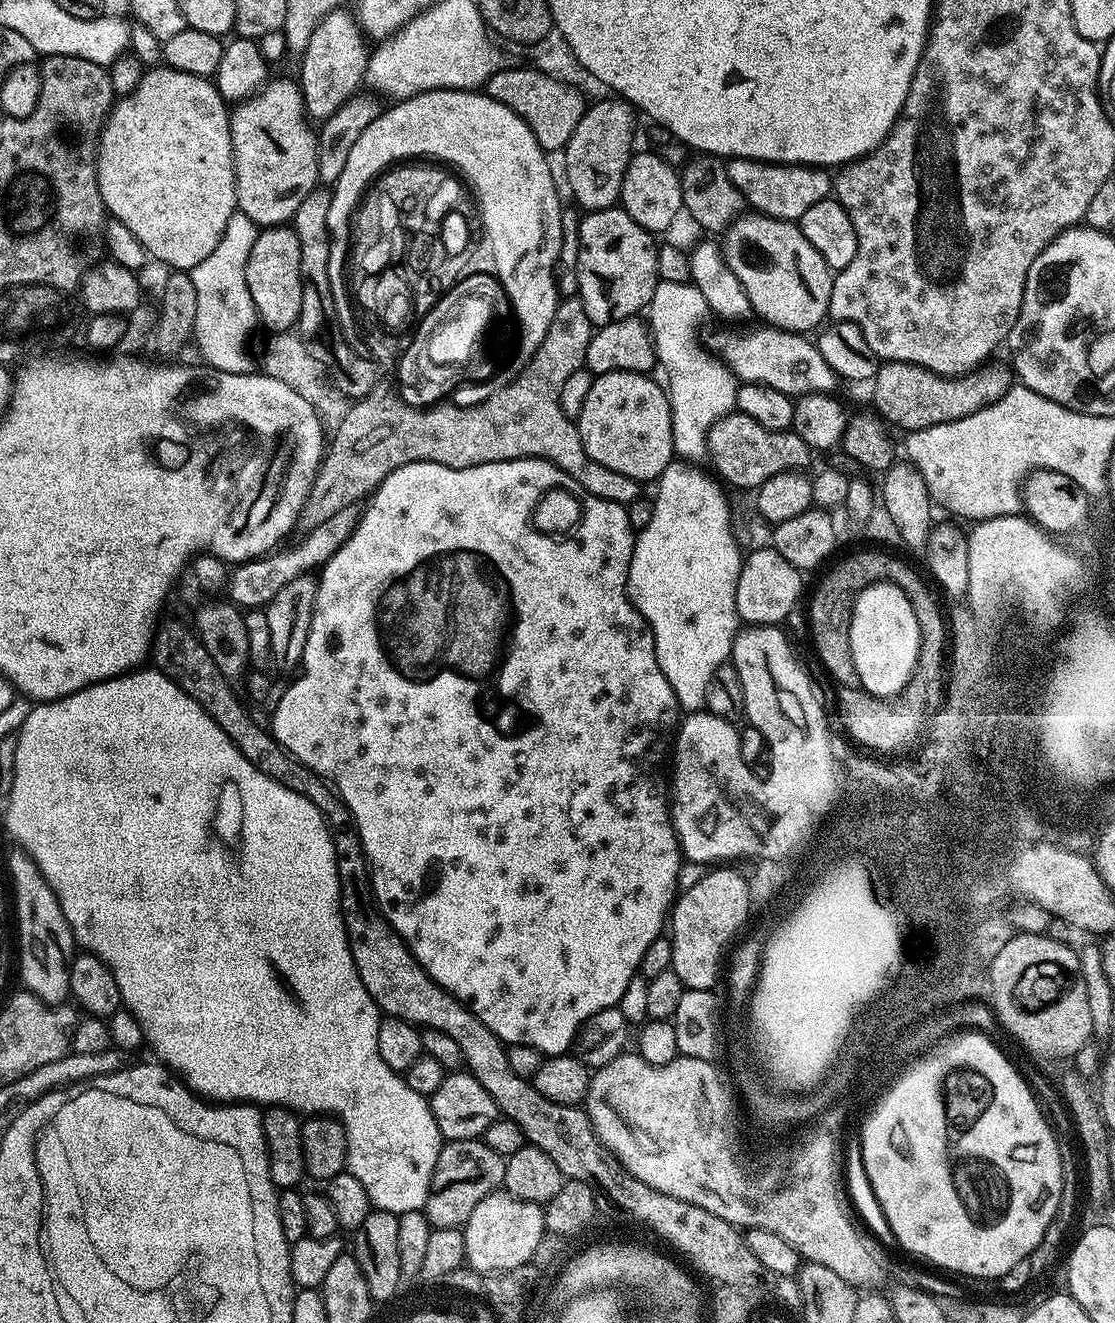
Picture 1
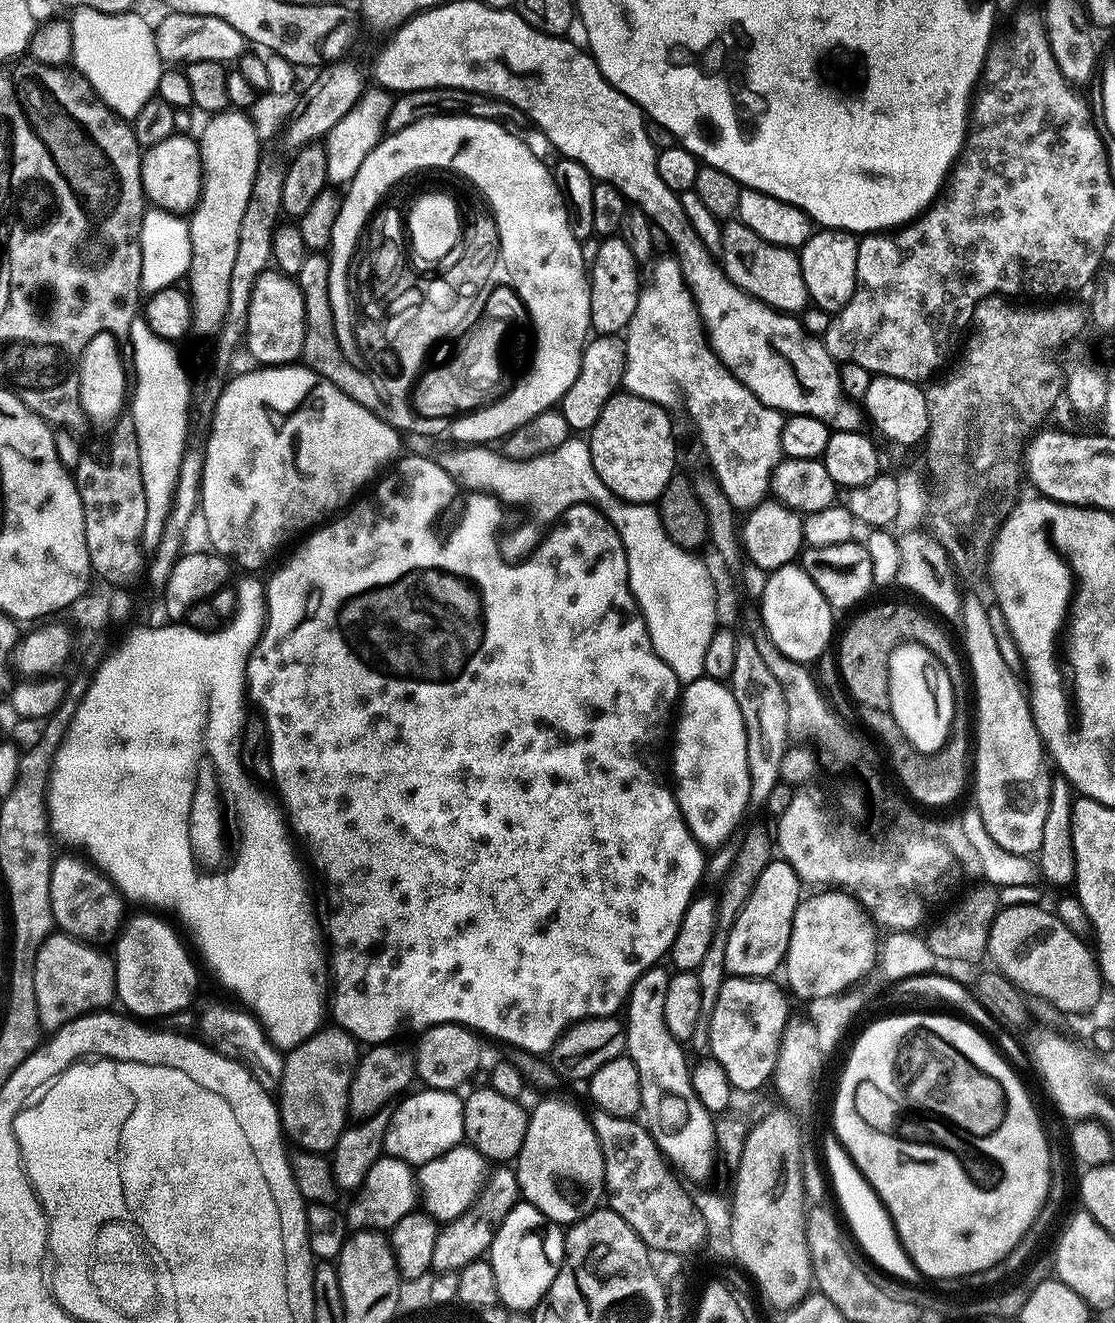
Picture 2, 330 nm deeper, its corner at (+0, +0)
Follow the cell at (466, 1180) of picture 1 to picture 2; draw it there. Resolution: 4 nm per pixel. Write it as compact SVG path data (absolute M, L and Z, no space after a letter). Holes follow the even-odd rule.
M500 1166L496 1173L485 1179L484 1186L469 1208L458 1218L447 1221L440 1228L438 1238L434 1242L434 1258L432 1259L432 1272L459 1273L461 1268L470 1262L481 1259L491 1249L496 1232L501 1222L510 1214L510 1210L521 1199L520 1187L516 1181L516 1173L511 1167Z

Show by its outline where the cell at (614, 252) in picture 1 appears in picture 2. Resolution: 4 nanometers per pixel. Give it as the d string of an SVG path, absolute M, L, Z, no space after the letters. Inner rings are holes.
M619 235L610 236L599 241L596 257L590 260L590 322L593 333L610 336L625 331L634 318L634 306L638 306L642 279L638 261L632 253L632 247Z

